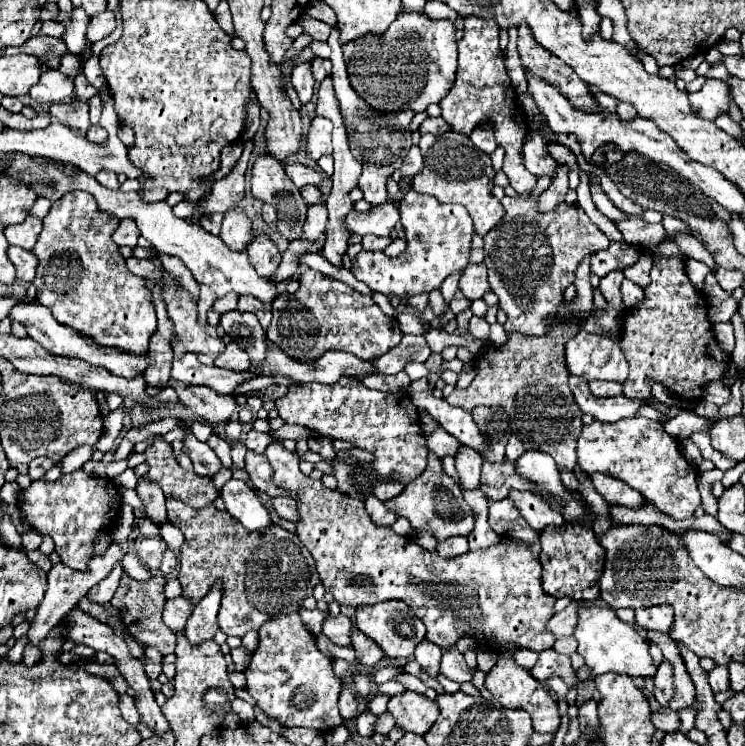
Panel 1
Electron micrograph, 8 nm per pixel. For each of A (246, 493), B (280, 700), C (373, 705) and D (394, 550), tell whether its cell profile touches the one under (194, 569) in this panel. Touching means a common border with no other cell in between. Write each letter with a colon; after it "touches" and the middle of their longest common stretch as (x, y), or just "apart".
A: touches (243, 524)
B: touches (276, 619)
C: apart
D: touches (310, 554)

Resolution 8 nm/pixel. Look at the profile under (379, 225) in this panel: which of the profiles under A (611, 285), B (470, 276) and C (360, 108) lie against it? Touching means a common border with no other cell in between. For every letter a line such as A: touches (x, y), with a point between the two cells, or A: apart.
A: apart
B: apart
C: touches (379, 204)

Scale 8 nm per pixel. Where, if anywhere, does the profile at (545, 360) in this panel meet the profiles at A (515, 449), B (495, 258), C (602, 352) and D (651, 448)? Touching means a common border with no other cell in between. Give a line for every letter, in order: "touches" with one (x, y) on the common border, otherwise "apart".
A: touches (519, 440)
B: touches (540, 333)
C: touches (563, 353)
D: touches (576, 444)

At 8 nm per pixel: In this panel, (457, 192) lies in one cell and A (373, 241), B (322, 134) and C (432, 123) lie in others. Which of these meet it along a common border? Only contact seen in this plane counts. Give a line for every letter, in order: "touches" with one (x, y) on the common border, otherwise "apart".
A: apart
B: apart
C: touches (435, 134)

